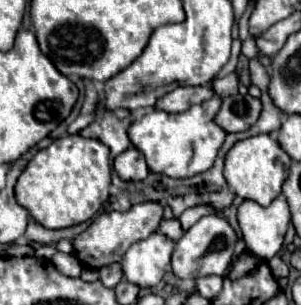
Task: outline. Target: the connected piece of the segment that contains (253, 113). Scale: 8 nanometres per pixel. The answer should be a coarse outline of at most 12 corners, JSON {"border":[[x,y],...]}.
{"border":[[250,94],[228,96],[216,114],[226,132],[244,132],[260,116]]}

